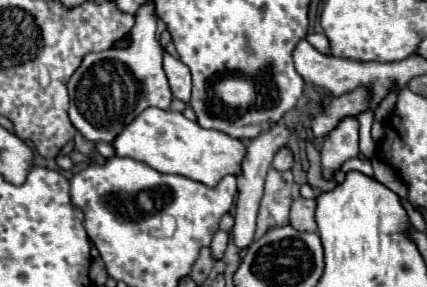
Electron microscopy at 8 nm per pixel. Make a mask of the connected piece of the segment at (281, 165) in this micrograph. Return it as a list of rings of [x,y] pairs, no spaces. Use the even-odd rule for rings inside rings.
[[[283,147],[277,151],[275,159],[273,159],[273,167],[277,171],[291,171],[295,167],[295,157],[293,157],[293,151],[289,147]]]

